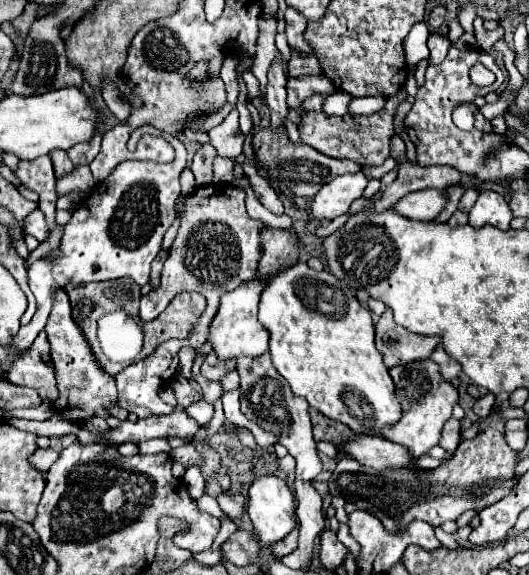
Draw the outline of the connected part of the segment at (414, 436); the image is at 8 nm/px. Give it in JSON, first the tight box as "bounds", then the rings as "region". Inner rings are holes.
{"bounds":[381,359,457,457],"region":[[[431,359],[395,365],[389,369],[389,373],[395,381],[395,393],[401,401],[403,417],[399,423],[383,429],[381,435],[393,443],[407,445],[413,457],[421,457],[439,443],[443,423],[447,421],[447,417],[451,417],[451,409],[457,403],[457,389],[443,379],[439,365],[435,365]]]}

